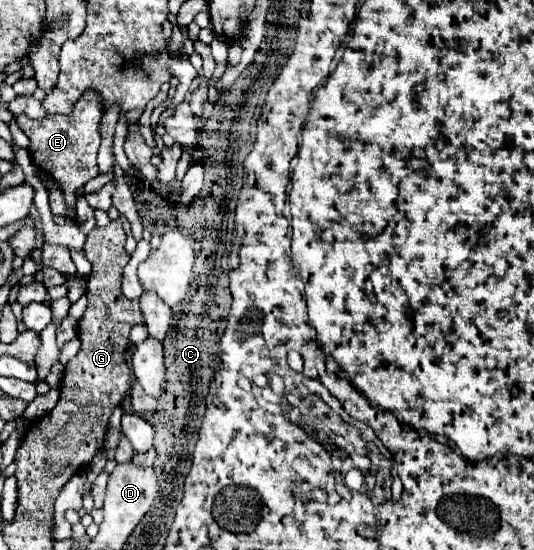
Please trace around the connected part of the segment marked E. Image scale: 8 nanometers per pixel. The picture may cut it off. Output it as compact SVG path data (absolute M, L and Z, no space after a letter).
M86 92L74 106L70 116L48 114L42 122L28 120L26 116L18 116L18 126L30 138L30 156L32 162L54 178L64 192L64 200L68 208L76 208L76 190L82 188L90 178L100 174L98 170L98 148L100 148L100 118L102 118L102 102L96 92Z

